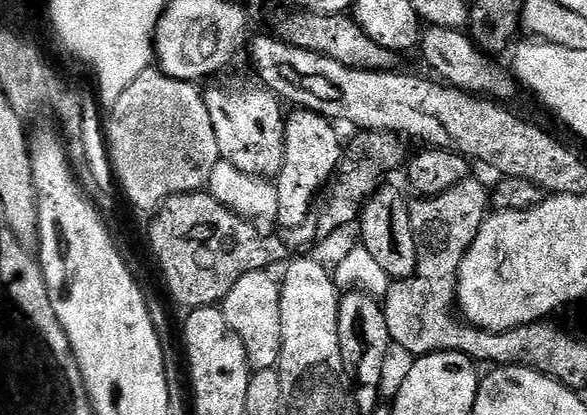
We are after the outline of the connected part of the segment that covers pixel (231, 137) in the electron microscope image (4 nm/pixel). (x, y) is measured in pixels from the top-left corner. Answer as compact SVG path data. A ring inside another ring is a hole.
M258 87L211 88L203 92L203 97L213 118L220 157L237 166L237 170L245 170L245 174L275 178L285 158L284 105L267 87Z

